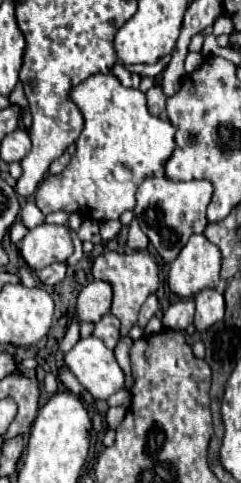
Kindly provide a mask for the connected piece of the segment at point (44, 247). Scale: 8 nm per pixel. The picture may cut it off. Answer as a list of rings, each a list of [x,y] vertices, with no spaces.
[[[41,224],[19,242],[19,252],[31,270],[41,270],[53,262],[65,262],[73,254],[67,226]]]

